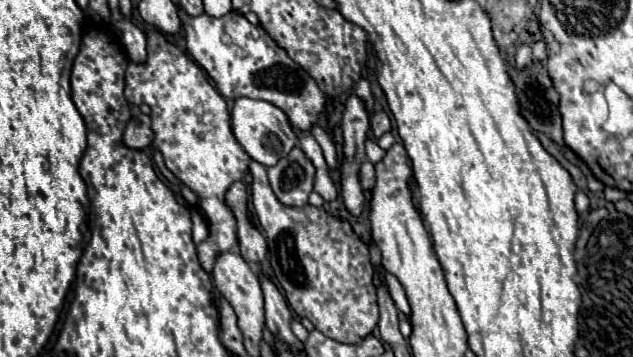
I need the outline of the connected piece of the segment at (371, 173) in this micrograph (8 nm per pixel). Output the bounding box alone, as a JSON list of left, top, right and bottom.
[361,161,375,189]

